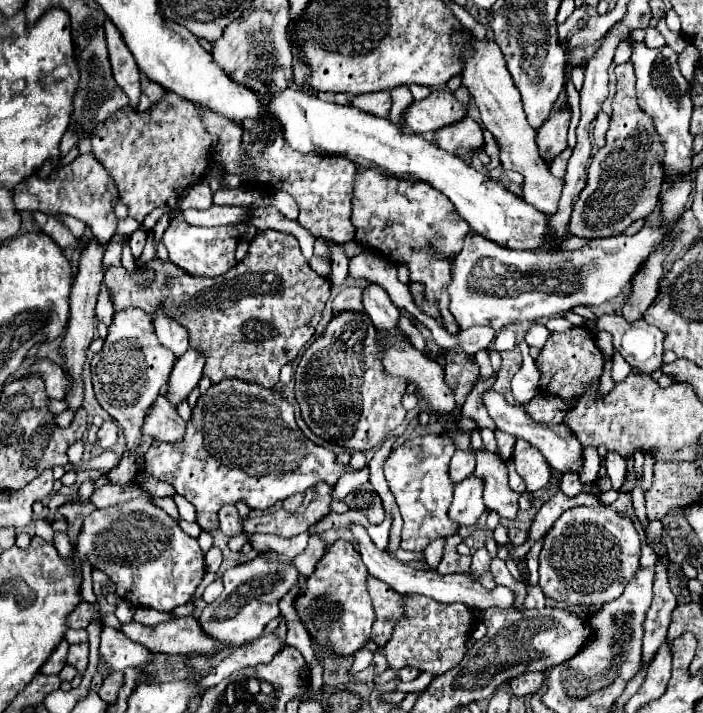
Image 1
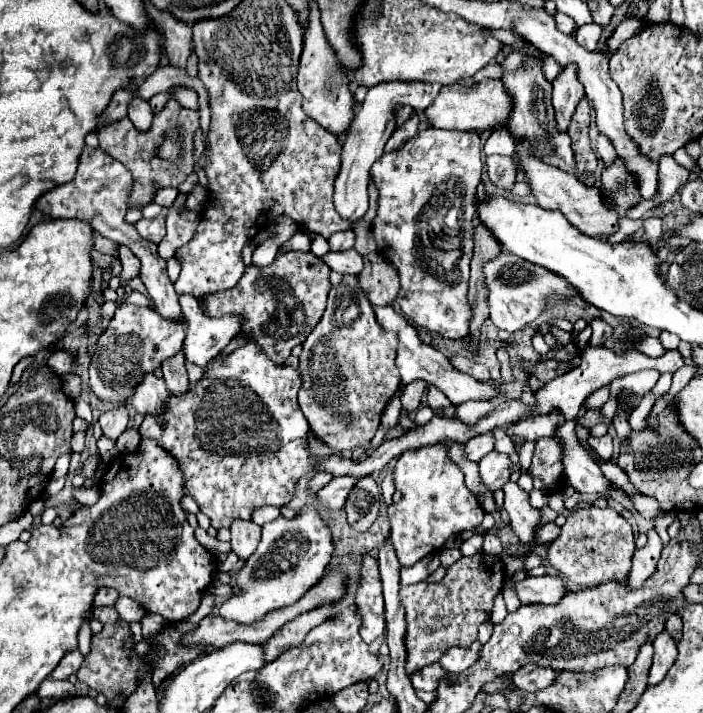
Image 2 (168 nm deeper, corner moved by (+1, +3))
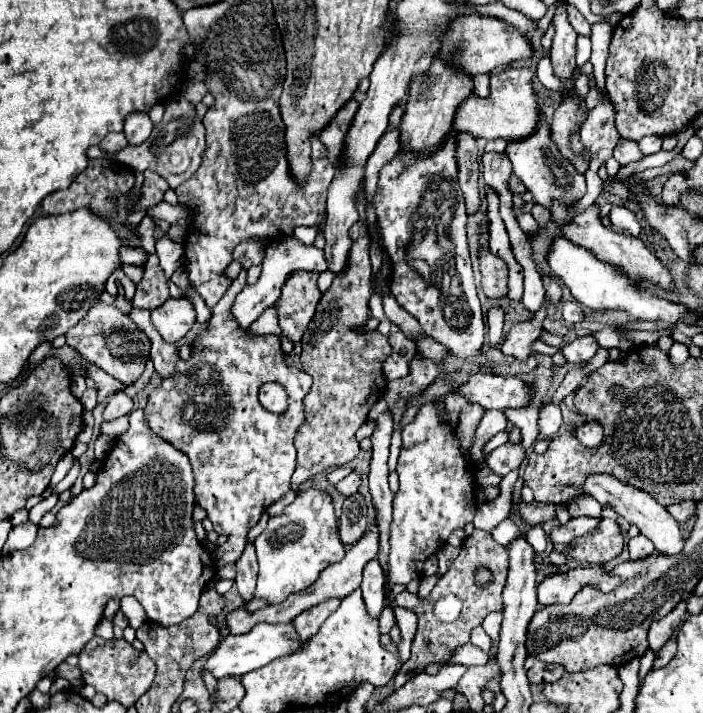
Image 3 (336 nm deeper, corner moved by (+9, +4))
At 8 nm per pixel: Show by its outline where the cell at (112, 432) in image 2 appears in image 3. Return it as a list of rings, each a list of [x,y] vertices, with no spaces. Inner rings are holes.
[[[118,392],[114,396],[110,396],[110,402],[106,404],[106,410],[104,410],[104,418],[106,420],[114,420],[114,418],[120,418],[124,414],[130,414],[134,408],[134,402],[130,396],[126,396],[124,392]]]

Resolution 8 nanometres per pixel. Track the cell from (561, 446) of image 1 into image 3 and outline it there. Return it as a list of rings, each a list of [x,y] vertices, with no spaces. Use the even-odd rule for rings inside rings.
[[[590,476],[590,480],[586,480],[584,486],[590,492],[590,496],[596,498],[602,506],[614,508],[630,524],[636,524],[640,528],[640,532],[654,542],[656,552],[666,554],[666,556],[674,556],[674,554],[682,552],[682,548],[684,548],[684,536],[680,532],[678,522],[648,492],[638,490],[638,488],[634,488],[630,484],[622,484],[620,480],[614,480],[614,476]]]

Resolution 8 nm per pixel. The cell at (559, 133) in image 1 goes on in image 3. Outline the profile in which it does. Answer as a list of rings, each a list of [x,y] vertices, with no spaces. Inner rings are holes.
[[[558,6],[554,16],[552,16],[552,26],[556,28],[552,50],[550,50],[550,60],[554,66],[554,72],[560,80],[570,80],[572,72],[576,70],[576,30],[568,22],[568,12],[564,6]]]

